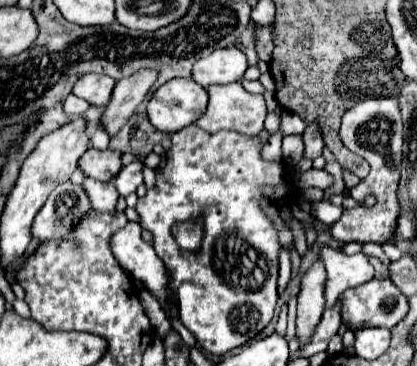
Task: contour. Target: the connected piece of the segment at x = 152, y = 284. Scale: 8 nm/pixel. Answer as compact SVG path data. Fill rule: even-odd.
M127 222L125 228L117 230L111 236L111 252L115 260L121 264L125 272L129 272L133 278L143 280L145 286L157 296L169 302L173 316L177 316L175 304L171 302L167 294L167 270L157 258L153 246L143 240L141 226L137 222Z

